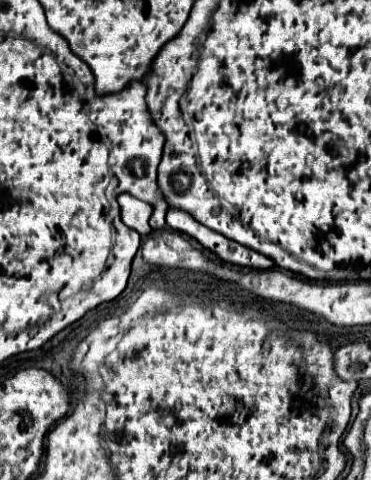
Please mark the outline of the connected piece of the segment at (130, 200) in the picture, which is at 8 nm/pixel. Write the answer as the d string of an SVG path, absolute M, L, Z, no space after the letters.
M122 193L118 197L120 203L121 218L128 227L136 229L142 237L150 235L152 229L148 225L150 217L152 217L152 205L148 205L146 201L140 201L128 193Z

